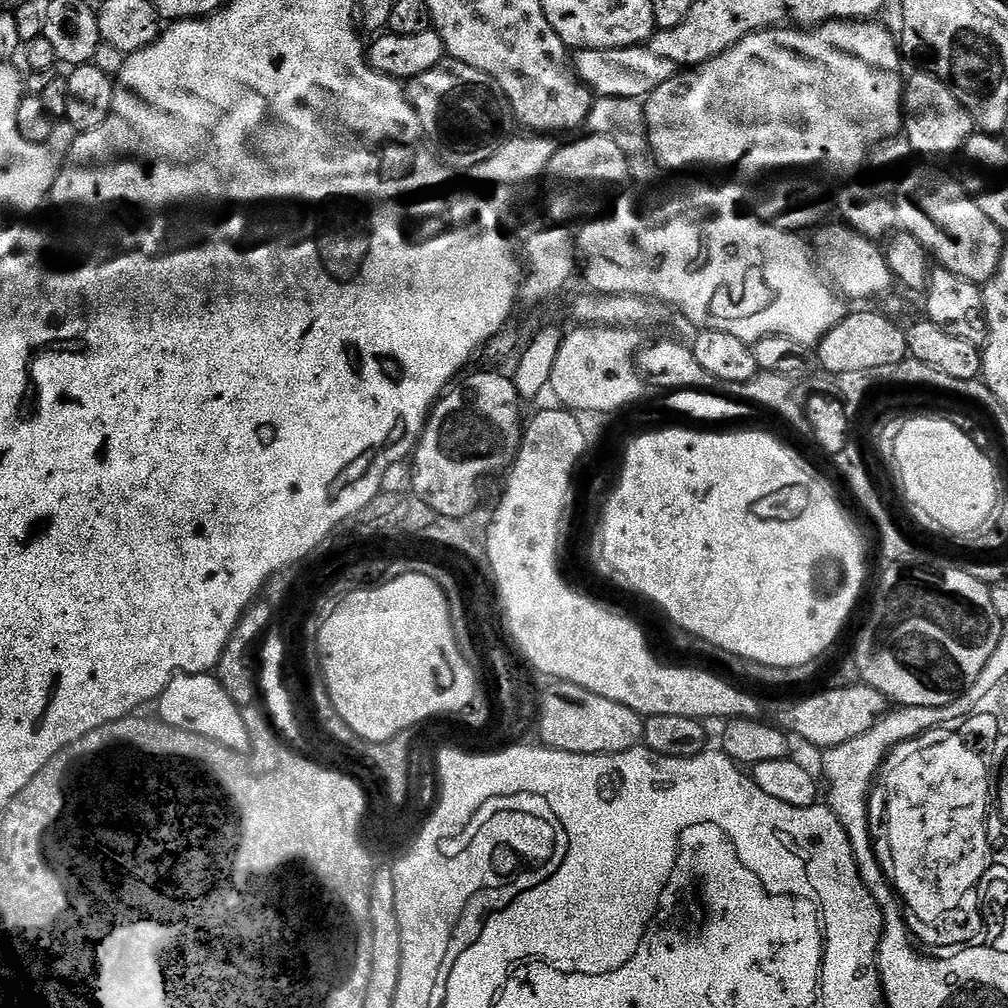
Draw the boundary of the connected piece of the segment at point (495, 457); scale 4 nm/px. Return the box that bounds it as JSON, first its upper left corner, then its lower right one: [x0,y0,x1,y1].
[410,372,522,522]

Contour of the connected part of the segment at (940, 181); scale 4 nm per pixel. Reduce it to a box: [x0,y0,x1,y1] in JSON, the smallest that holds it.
[894,172,1006,286]

